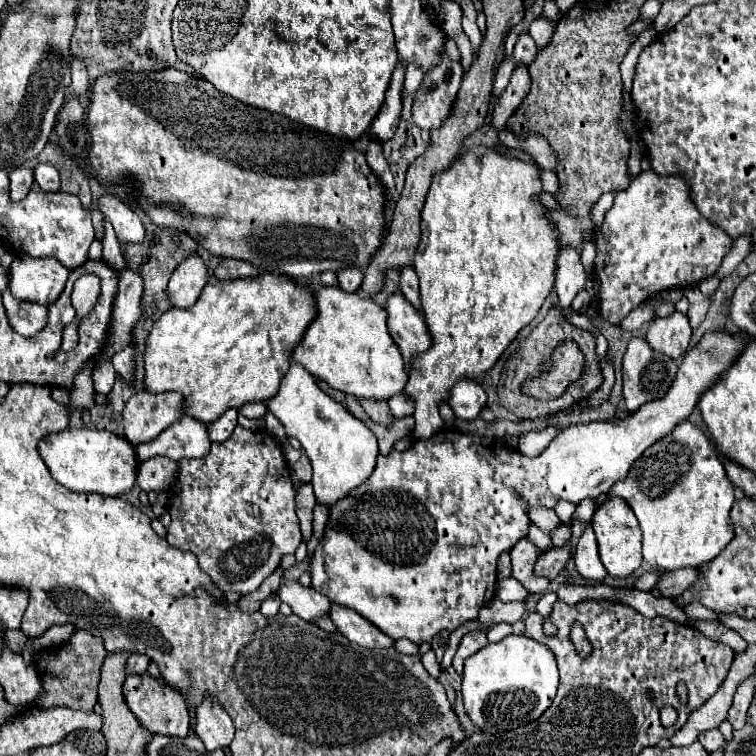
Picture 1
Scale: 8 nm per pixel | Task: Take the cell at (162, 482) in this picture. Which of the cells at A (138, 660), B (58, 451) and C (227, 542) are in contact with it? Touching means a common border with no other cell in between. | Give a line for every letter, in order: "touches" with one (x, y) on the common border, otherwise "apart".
A: apart
B: touches (137, 472)
C: touches (176, 477)

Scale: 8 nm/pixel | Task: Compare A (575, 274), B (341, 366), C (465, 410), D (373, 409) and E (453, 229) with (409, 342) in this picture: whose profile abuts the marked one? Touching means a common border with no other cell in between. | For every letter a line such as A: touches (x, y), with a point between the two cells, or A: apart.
A: apart
B: touches (391, 336)
C: apart
D: apart
E: touches (427, 333)

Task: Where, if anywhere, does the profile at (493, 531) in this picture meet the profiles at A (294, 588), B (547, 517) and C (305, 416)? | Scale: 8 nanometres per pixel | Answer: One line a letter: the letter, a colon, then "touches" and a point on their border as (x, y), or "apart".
A: touches (322, 593)
B: touches (534, 505)
C: touches (358, 485)

